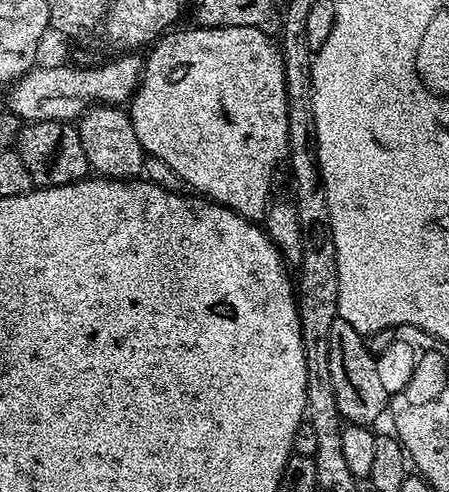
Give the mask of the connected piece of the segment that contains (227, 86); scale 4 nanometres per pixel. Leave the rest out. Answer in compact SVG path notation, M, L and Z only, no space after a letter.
M189 26L183 32L170 30L154 41L152 47L145 53L142 66L142 79L134 97L128 101L128 111L132 130L136 130L136 138L140 138L140 146L147 156L160 158L165 165L170 166L181 178L187 189L195 188L195 193L201 194L207 201L230 208L246 220L255 222L265 217L266 209L271 203L270 187L273 186L273 176L278 172L278 163L285 161L290 154L290 139L288 138L288 102L286 101L286 75L284 62L277 43L270 41L270 36L262 28L252 26L228 26L227 28L200 28Z

